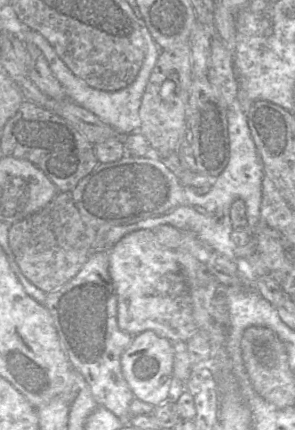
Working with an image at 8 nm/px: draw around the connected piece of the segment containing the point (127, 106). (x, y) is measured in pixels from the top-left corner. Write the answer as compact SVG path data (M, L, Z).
M140 26L140 30L145 42L145 58L143 60L142 66L134 81L127 87L117 91L103 91L92 88L84 80L75 76L66 66L66 64L60 59L55 49L51 46L47 39L37 31L27 29L23 31L22 34L16 36L24 43L33 43L42 51L51 71L63 86L69 99L92 112L103 123L111 126L120 136L126 136L139 131L141 124L139 117L139 108L141 105L142 96L145 91L150 74L158 60L158 57L160 53L164 51L154 41L151 33L149 32L149 29L145 28L144 26Z

